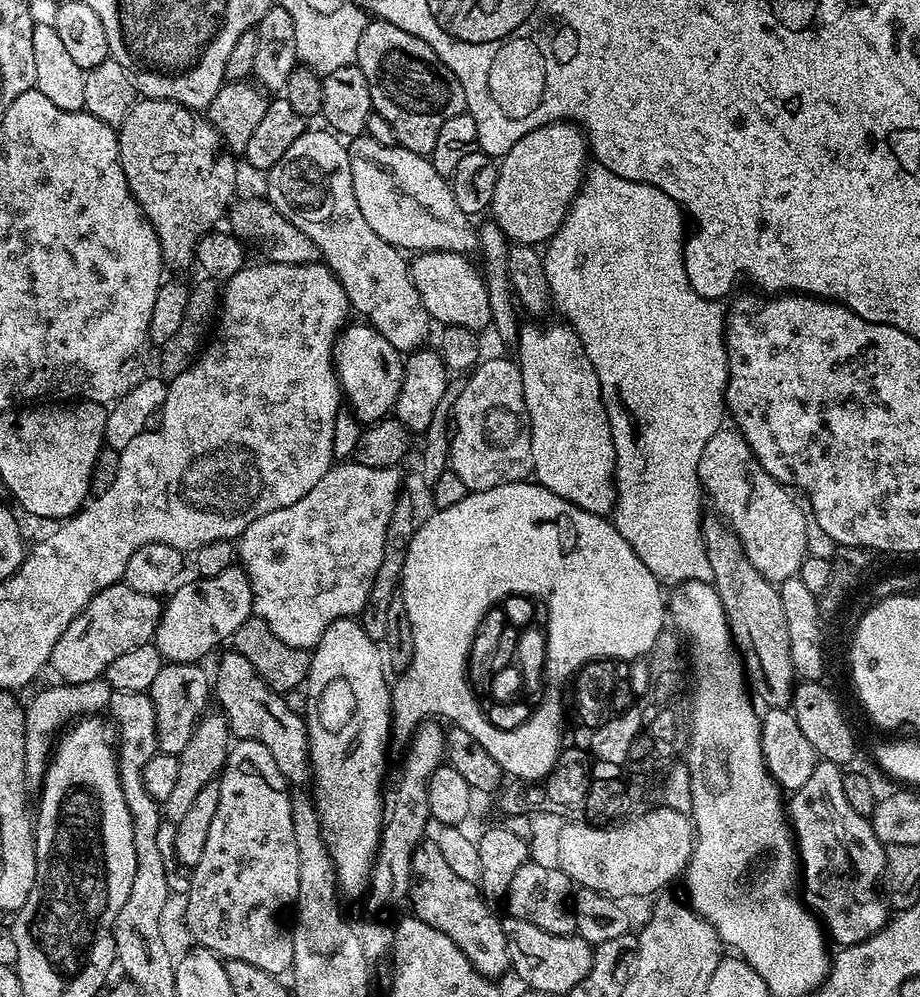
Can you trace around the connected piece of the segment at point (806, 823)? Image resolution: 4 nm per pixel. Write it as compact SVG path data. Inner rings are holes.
M820 760L814 774L797 792L791 793L786 804L786 815L792 825L792 835L802 869L802 899L818 917L827 935L837 940L837 945L857 944L882 930L890 919L890 908L885 897L876 889L880 876L885 875L884 849L880 839L874 834L869 817L860 816L842 791L844 772L841 765Z

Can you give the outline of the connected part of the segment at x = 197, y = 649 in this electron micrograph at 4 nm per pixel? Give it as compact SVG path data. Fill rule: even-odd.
M231 566L218 577L193 579L186 581L184 585L181 583L167 597L169 600L163 601L160 621L156 627L156 649L165 661L174 664L203 661L203 656L210 655L212 651L215 653L223 640L224 643L231 641L238 626L242 626L242 622L246 622L246 618L253 615L252 587L243 568Z

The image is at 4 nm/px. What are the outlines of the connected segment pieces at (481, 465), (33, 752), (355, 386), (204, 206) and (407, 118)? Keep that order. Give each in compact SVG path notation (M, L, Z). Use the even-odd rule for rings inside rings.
M485 359L464 380L464 389L462 394L458 394L458 402L456 403L456 411L454 413L454 431L450 436L450 469L454 474L458 474L462 481L465 482L469 492L481 492L482 490L490 490L494 486L502 486L503 484L512 484L515 480L528 480L533 475L532 470L532 427L528 421L528 411L526 410L526 402L522 394L522 374L520 373L519 363L515 359L512 360L488 360Z
M103 677L80 684L56 683L40 691L25 707L25 771L29 789L37 789L43 784L48 761L59 732L75 718L101 713L107 709L113 689Z
M367 322L349 323L343 329L342 335L337 339L334 349L334 363L336 376L340 379L340 391L347 407L361 422L379 422L389 415L396 407L396 399L402 386L402 374L404 373L405 357L378 330L374 330Z
M147 98L137 99L132 105L130 114L126 114L126 118L120 123L118 129L118 139L120 142L120 161L122 162L122 170L126 174L126 182L130 186L130 190L134 194L134 198L140 204L140 208L144 211L144 216L150 223L152 228L158 234L158 242L160 248L164 251L164 262L169 269L172 268L188 268L193 267L196 258L196 247L202 237L207 232L213 231L217 227L219 220L225 219L226 213L229 211L230 205L233 203L236 192L236 160L237 157L233 153L222 147L220 135L214 130L214 126L203 115L197 114L193 109L188 108L185 104L176 104L172 100L150 100Z
M369 19L366 30L362 30L362 39L358 41L358 54L356 55L357 66L362 70L362 74L366 74L366 86L370 90L370 98L374 111L382 114L382 118L386 118L386 122L390 122L390 126L394 126L394 134L396 135L396 144L399 147L410 150L419 156L431 157L434 150L434 142L438 142L438 130L442 130L442 126L450 118L454 118L458 114L466 111L466 94L462 82L458 82L458 78L454 78L454 74L450 70L450 66L446 66L442 62L442 58L438 58L438 54L434 54L434 50L426 42L422 42L422 38L414 38L414 34L406 34L406 30L398 30L398 26L394 26L385 20Z

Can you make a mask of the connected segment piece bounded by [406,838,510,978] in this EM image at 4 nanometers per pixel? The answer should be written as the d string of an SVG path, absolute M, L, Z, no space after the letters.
M430 838L420 843L412 855L412 882L407 885L406 896L407 892L415 916L449 936L483 976L497 978L507 970L510 949L505 925L488 909L491 907L482 899L479 887L450 870Z

